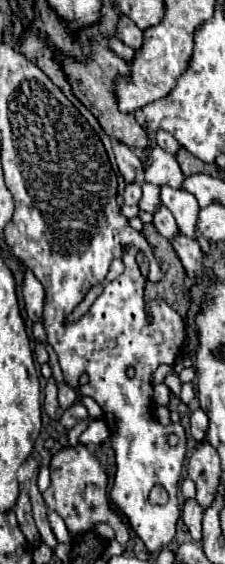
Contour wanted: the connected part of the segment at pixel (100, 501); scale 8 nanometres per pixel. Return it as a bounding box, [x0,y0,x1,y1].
[42,444,128,546]

